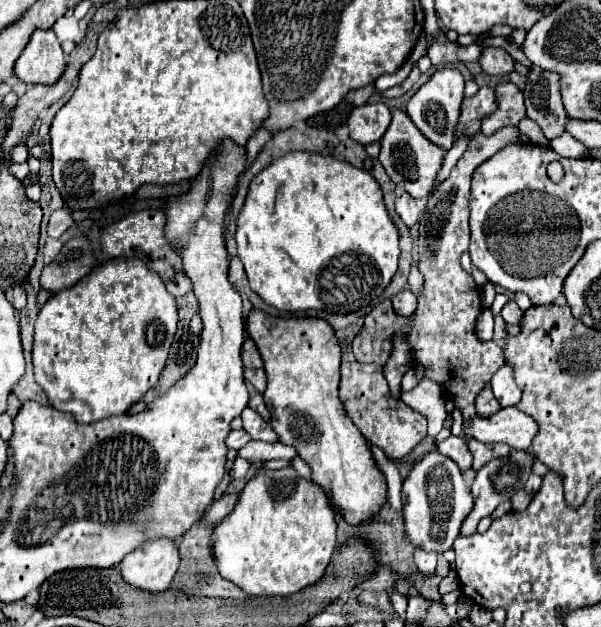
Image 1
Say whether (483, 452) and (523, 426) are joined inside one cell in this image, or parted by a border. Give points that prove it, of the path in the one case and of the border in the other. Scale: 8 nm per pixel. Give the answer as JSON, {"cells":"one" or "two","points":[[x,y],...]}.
{"cells":"two","points":[[464,434],[473,436],[475,439],[478,439],[483,443],[507,444],[509,445],[509,447],[512,447],[512,450]]}

